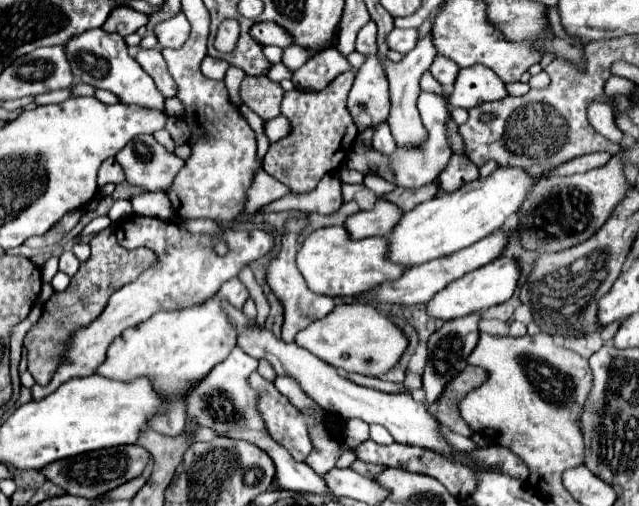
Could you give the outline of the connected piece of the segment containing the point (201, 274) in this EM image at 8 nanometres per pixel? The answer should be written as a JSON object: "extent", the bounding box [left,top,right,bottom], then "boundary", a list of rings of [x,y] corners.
{"extent":[31,216,275,400],"boundary":[[[129,216],[125,218],[127,222],[119,222],[115,226],[115,236],[117,236],[117,242],[127,248],[127,250],[133,250],[133,248],[139,248],[139,246],[145,246],[149,250],[155,252],[155,264],[151,268],[147,268],[143,274],[137,276],[137,280],[125,284],[121,290],[117,290],[111,298],[109,298],[109,304],[107,308],[103,310],[103,314],[91,322],[87,328],[81,328],[77,332],[73,332],[71,340],[69,340],[69,346],[67,346],[67,352],[65,352],[65,358],[67,362],[63,362],[59,366],[59,370],[55,372],[53,380],[47,384],[47,386],[33,386],[31,388],[31,394],[33,394],[33,400],[41,400],[49,394],[53,394],[63,382],[75,378],[75,376],[91,376],[97,372],[97,368],[103,364],[105,360],[105,354],[107,354],[107,348],[109,344],[113,342],[113,338],[121,336],[123,330],[127,330],[129,326],[137,326],[145,320],[149,320],[155,312],[159,310],[179,310],[179,308],[185,308],[185,306],[193,306],[197,302],[205,302],[209,300],[219,288],[223,282],[235,278],[245,266],[253,264],[255,260],[259,260],[261,256],[267,256],[271,252],[271,248],[275,246],[275,238],[271,234],[267,234],[265,230],[225,230],[223,232],[223,240],[225,244],[229,246],[229,252],[225,256],[219,256],[215,250],[213,250],[213,244],[215,240],[211,236],[205,236],[205,234],[189,234],[187,230],[181,230],[175,222],[163,222],[163,220],[157,220],[157,218],[147,218],[147,216]]]}

